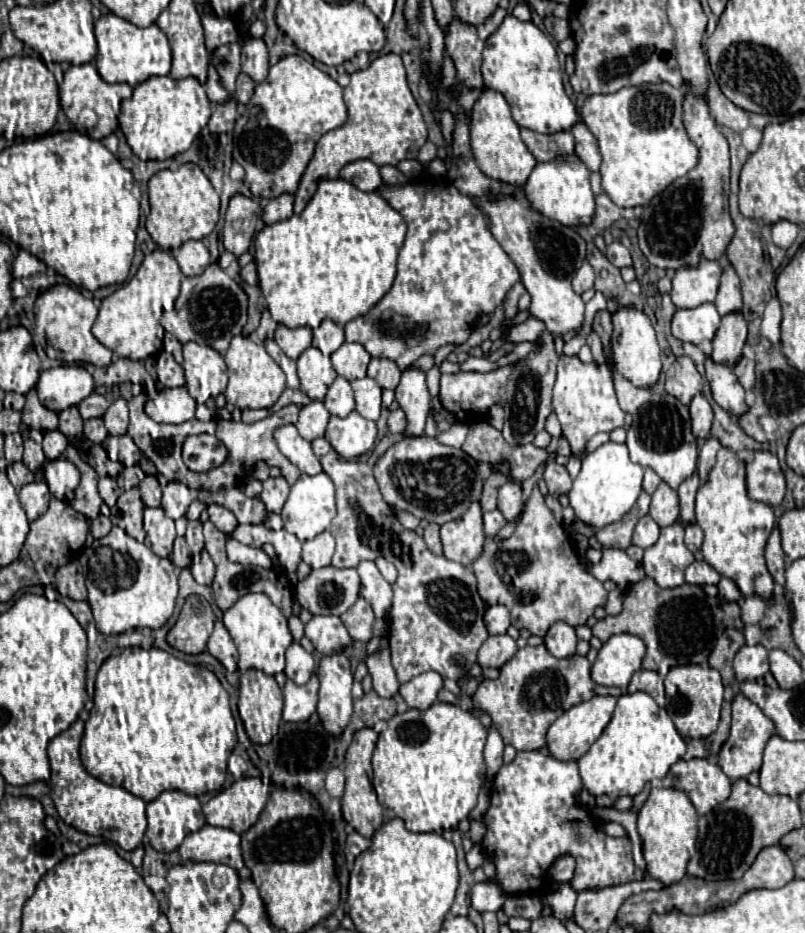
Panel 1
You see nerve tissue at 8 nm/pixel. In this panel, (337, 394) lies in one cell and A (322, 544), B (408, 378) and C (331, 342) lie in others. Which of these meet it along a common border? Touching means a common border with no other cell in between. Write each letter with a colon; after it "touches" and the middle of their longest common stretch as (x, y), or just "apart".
A: apart
B: apart
C: apart

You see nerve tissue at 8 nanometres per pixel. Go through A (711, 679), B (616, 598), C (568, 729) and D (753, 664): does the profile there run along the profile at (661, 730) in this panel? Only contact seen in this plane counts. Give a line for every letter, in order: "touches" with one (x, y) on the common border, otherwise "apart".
A: touches (674, 724)
B: apart
C: touches (602, 730)
D: apart

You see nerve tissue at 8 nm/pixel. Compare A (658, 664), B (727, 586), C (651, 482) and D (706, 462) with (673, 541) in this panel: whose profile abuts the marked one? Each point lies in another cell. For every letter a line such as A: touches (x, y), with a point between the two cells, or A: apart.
A: touches (664, 587)
B: apart
C: apart
D: apart

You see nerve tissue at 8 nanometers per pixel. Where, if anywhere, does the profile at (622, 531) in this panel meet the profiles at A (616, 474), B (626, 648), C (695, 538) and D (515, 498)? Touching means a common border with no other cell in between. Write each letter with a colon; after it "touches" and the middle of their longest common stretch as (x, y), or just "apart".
A: touches (623, 515)
B: apart
C: apart
D: apart

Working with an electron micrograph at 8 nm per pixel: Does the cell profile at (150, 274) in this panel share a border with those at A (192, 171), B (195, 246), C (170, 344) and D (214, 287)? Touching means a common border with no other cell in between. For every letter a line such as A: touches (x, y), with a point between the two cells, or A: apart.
A: touches (165, 250)
B: touches (177, 263)
C: touches (162, 340)
D: touches (170, 310)

